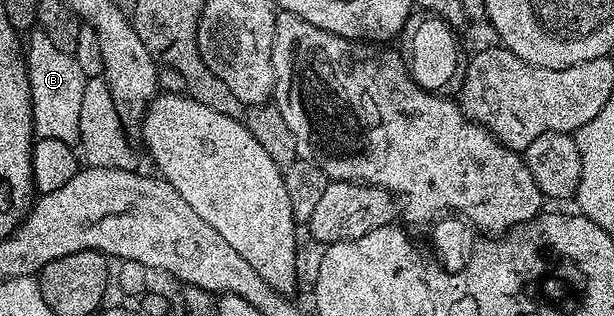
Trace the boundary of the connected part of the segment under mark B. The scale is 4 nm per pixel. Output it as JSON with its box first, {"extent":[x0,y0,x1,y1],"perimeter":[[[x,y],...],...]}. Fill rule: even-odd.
{"extent":[25,31,86,146],"perimeter":[[[33,31],[27,38],[29,45],[27,41],[25,68],[29,70],[34,134],[76,146],[80,139],[79,111],[82,110],[83,82],[86,77],[74,54],[59,51],[46,33]]]}

